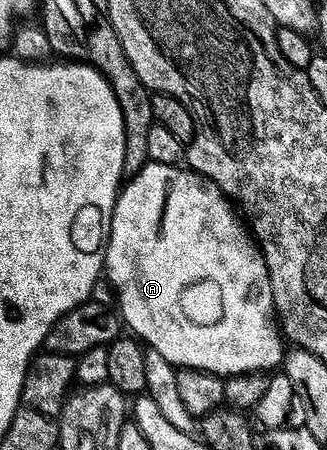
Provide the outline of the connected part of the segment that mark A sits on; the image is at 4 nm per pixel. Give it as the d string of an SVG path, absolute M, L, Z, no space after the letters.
M147 163L146 167L123 187L119 195L118 205L114 208L114 221L110 227L110 243L106 245L104 272L108 280L110 276L111 286L118 291L118 300L122 303L120 316L125 327L129 331L131 328L135 332L131 333L143 345L164 354L164 358L168 358L168 362L175 368L179 370L191 368L197 372L207 372L213 376L229 378L231 376L246 376L250 373L270 374L283 367L284 336L280 331L279 321L276 319L272 282L268 274L266 257L263 256L262 249L258 247L251 229L240 219L235 205L223 196L221 190L211 184L205 176L199 176L198 173L189 171L182 166L173 168L172 166Z

